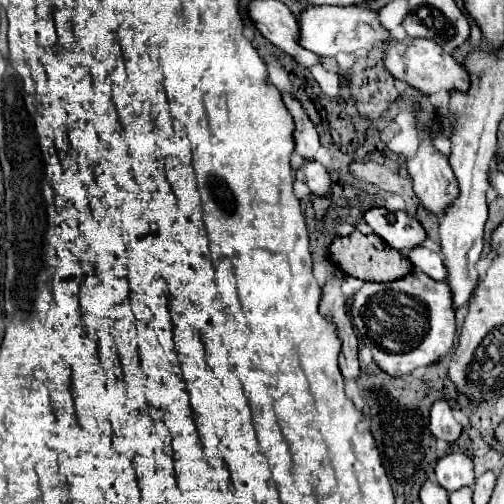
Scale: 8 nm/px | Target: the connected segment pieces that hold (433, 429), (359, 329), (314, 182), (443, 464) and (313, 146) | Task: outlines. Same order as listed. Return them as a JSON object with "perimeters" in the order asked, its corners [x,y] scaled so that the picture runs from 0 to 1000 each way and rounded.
{"perimeters":[[[[867,794],[851,817],[851,857],[871,869],[883,873],[891,881],[899,881],[911,861],[915,861],[915,845],[911,837],[899,829],[895,806],[883,794]]],[[[827,488],[812,496],[808,512],[827,540],[819,536],[780,560],[724,560],[716,575],[704,579],[692,607],[692,627],[712,675],[736,690],[748,726],[772,746],[800,746],[815,742],[823,730],[851,726],[871,706],[895,698],[903,683],[903,615],[895,603],[895,575],[887,560],[863,560],[883,556],[887,548],[875,504]]],[[[601,317],[601,325],[589,333],[589,353],[601,357],[613,377],[633,389],[649,385],[657,373],[657,353],[633,317]]],[[[903,897],[903,901],[887,901],[879,905],[867,925],[863,925],[863,944],[867,956],[887,972],[899,976],[907,968],[931,964],[938,960],[938,917],[927,901],[919,897]]],[[[562,183],[562,202],[569,206],[569,218],[577,222],[581,242],[585,242],[585,262],[581,262],[585,298],[601,313],[621,313],[625,302],[633,298],[633,274],[629,274],[625,250],[617,246],[613,230],[605,226],[597,202],[585,190],[577,190],[573,183]]]]}

